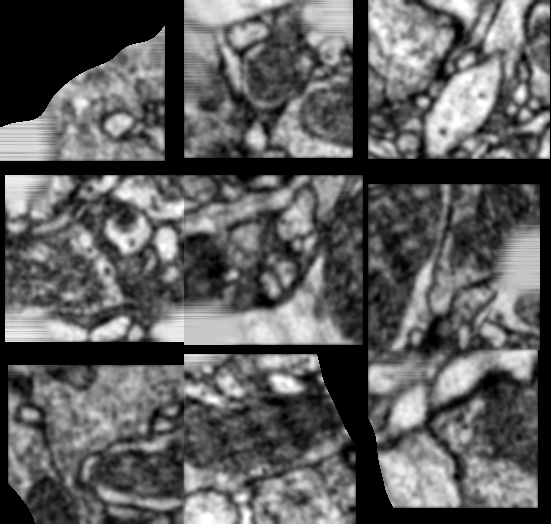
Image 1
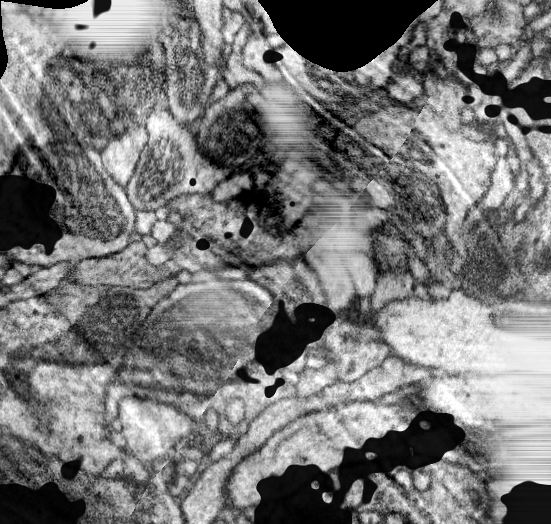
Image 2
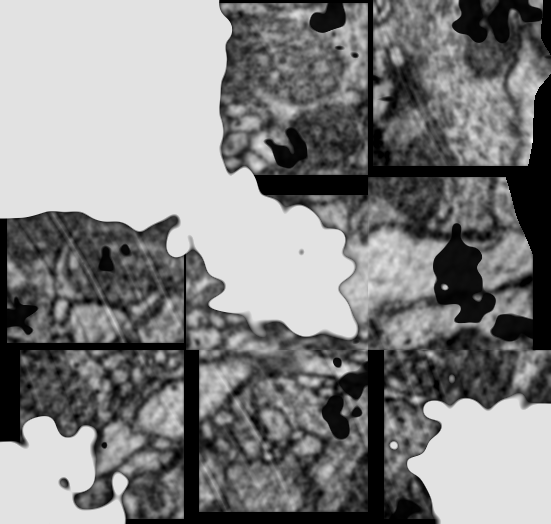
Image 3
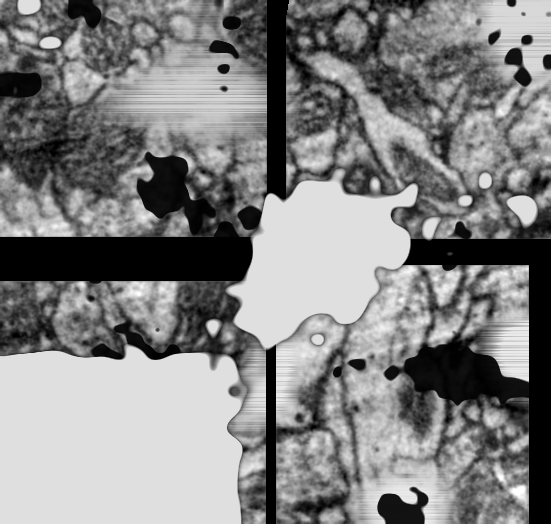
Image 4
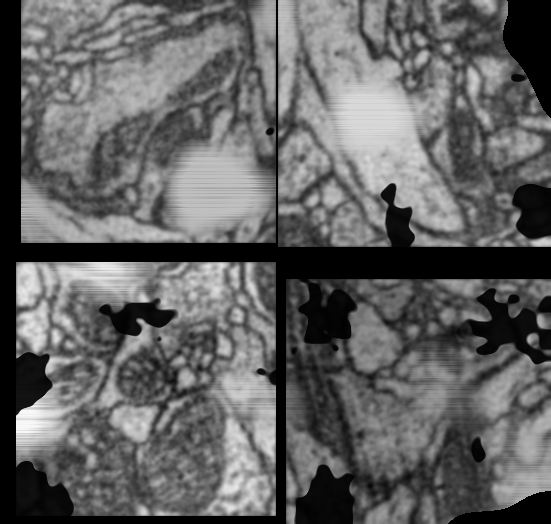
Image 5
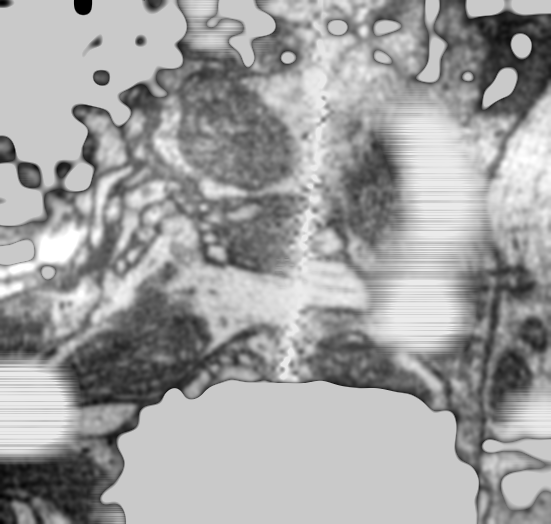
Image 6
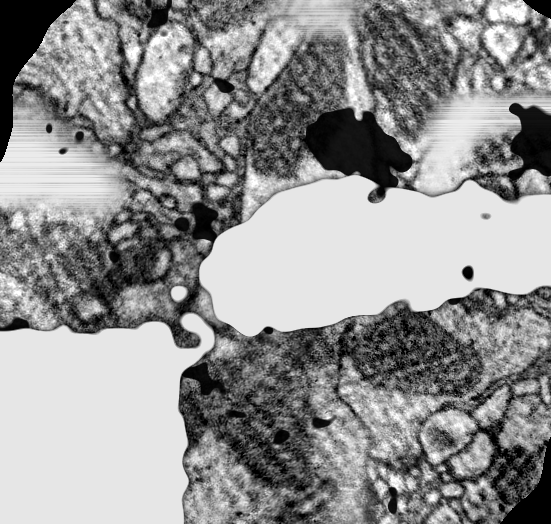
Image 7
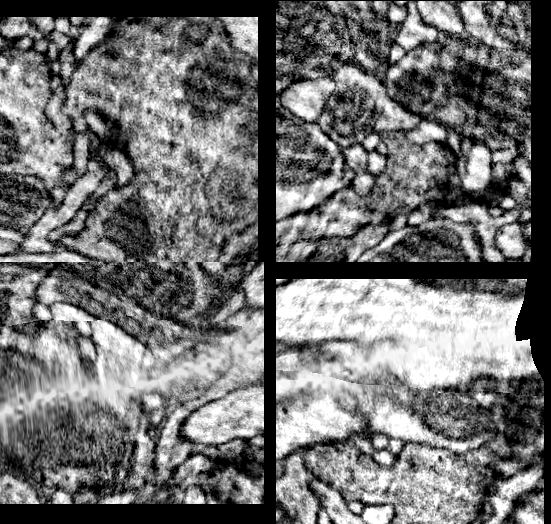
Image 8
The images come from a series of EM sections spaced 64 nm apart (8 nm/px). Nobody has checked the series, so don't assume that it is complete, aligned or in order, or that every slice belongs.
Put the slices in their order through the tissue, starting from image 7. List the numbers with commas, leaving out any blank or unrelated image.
7, 6, 1, 3, 8, 2, 5, 4

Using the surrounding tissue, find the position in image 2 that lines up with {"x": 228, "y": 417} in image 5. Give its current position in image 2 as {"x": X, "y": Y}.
{"x": 95, "y": 245}

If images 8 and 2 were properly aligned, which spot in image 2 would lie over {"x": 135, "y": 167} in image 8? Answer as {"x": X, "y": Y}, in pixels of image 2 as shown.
{"x": 539, "y": 190}

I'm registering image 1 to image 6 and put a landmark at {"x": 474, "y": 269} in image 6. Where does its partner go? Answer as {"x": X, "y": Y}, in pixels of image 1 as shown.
{"x": 452, "y": 397}

